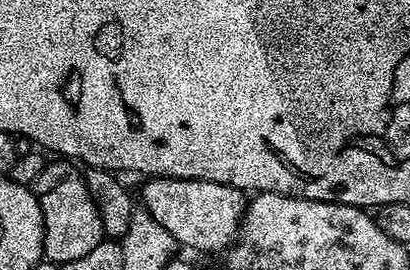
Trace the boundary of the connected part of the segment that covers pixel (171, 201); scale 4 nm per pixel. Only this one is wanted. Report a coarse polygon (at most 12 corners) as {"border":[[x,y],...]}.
{"border":[[150,177],[138,201],[200,253],[227,250],[246,193],[198,179]]}

